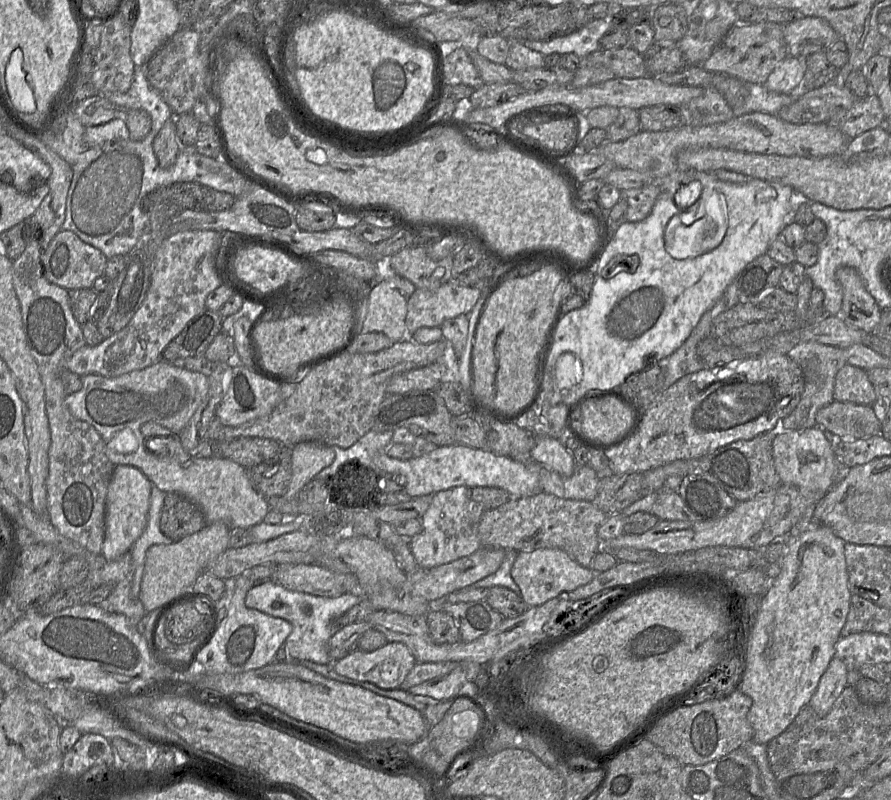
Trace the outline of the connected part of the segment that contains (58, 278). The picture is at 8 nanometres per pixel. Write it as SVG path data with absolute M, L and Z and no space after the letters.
M60 230L51 240L42 255L42 266L46 279L67 290L91 289L94 281L104 275L106 256L95 247L82 241L68 230Z

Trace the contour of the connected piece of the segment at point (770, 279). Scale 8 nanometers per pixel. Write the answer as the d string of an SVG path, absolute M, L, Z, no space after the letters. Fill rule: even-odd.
M766 253L749 263L732 282L737 287L739 302L759 304L779 286L783 268Z

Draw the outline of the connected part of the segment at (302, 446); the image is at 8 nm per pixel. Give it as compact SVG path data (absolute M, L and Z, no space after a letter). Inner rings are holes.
M300 442L292 448L291 479L284 497L296 500L301 489L335 460L332 446L322 442Z

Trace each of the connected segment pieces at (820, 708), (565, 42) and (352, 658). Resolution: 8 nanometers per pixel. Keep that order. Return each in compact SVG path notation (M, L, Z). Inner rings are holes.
M837 656L831 659L809 702L819 717L828 714L835 700L847 686L847 676L850 671L855 670L849 670Z
M596 19L569 35L550 41L522 40L520 42L543 56L558 53L575 54L579 58L586 58L587 55L600 49L600 39L608 29L609 23L605 19Z
M389 642L372 652L355 650L333 662L339 675L371 682L385 689L399 688L416 664L410 650L400 642Z

